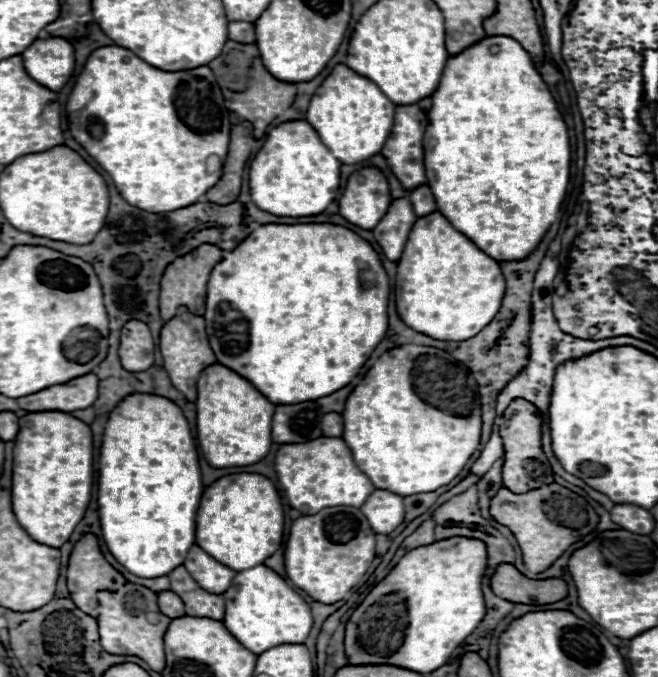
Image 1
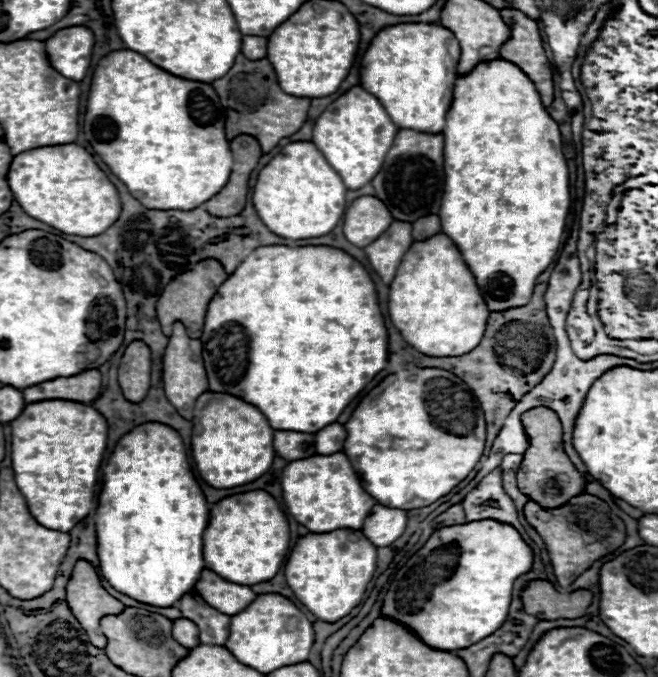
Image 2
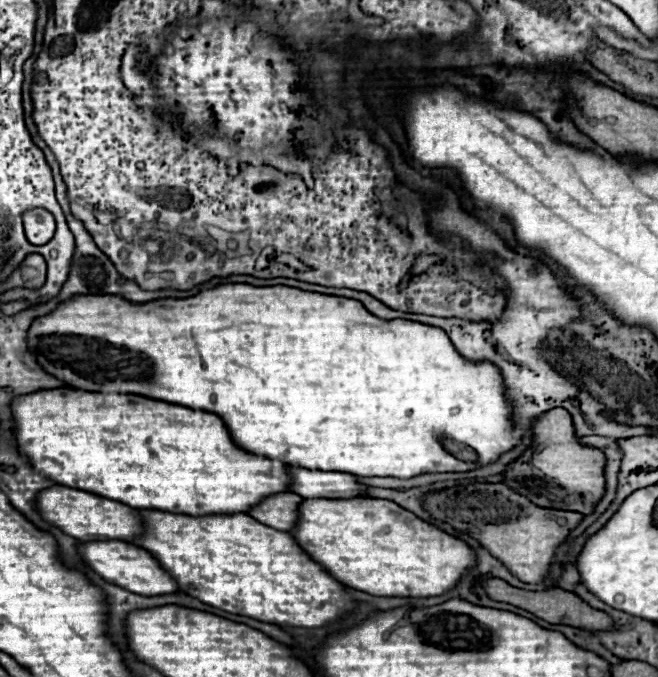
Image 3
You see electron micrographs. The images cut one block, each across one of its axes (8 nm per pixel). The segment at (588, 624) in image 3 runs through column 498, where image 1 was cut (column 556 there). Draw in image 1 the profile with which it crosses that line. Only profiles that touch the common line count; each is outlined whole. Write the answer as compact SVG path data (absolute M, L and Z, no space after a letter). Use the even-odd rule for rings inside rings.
M500 564L490 580L492 592L514 604L552 604L568 596L568 584L560 578L530 580L512 564Z

